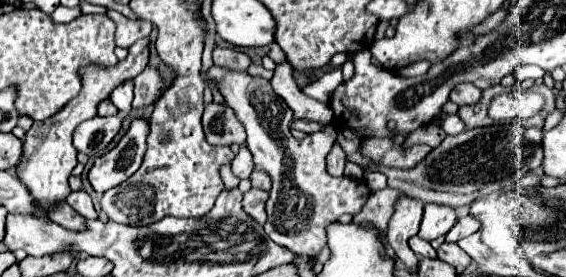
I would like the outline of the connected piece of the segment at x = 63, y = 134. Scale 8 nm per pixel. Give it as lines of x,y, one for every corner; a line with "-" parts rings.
149,37
139,39
135,45
129,47
129,55
119,61
113,67
103,67
103,65
87,65
79,69
79,77
83,83
81,93
67,103
57,115
45,119
45,121
35,121
33,127
27,131
27,137
23,141
23,157
17,165
17,177
29,187
31,195
39,203
39,207
49,207
59,201
63,201
71,189
69,189
69,177
73,167
77,165
77,149
73,147
73,131
79,123
91,119
97,115
97,105
111,95
111,91
121,85
127,79
135,79
149,61

